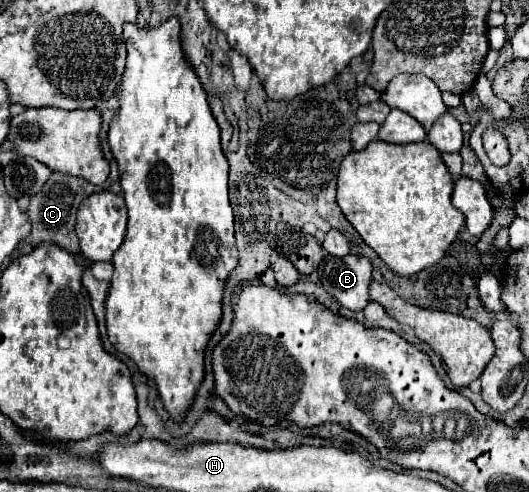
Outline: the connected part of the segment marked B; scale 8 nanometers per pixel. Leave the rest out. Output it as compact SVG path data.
M326 256L318 266L320 282L348 310L364 310L370 302L368 286L372 282L372 264L364 256Z

